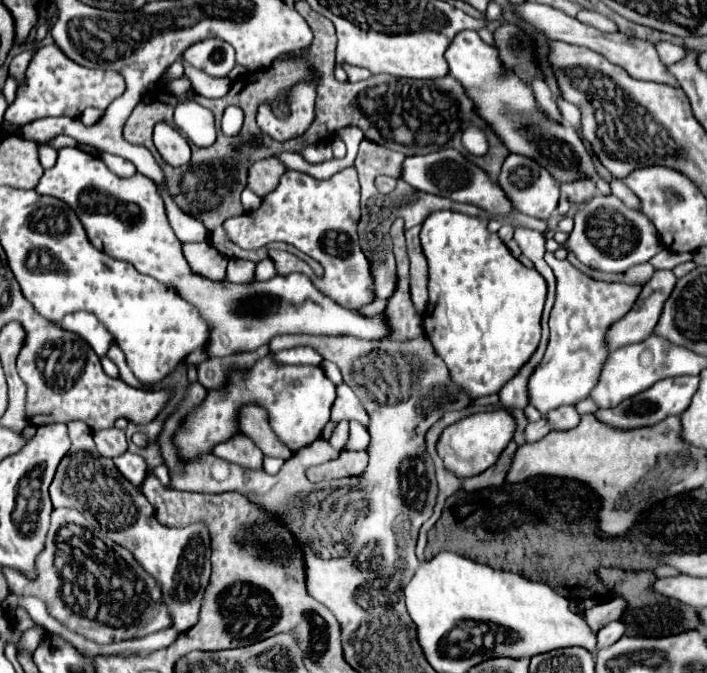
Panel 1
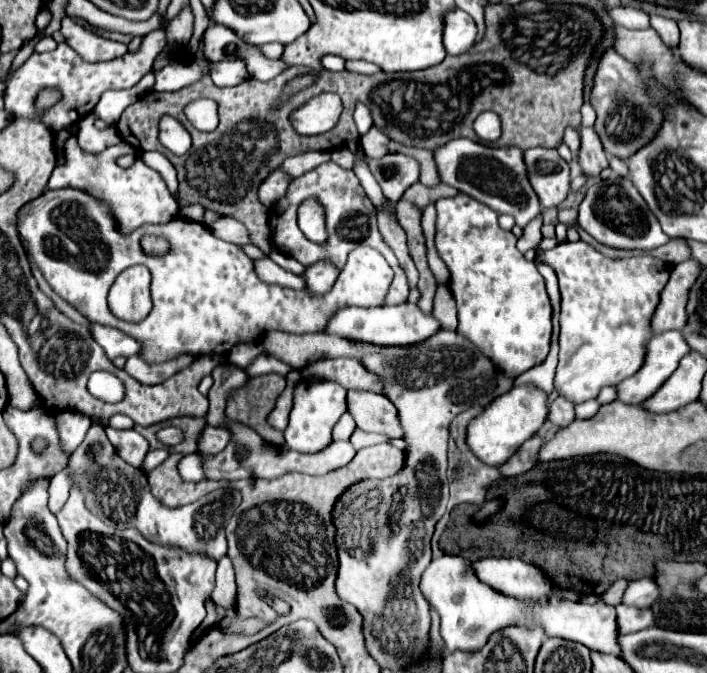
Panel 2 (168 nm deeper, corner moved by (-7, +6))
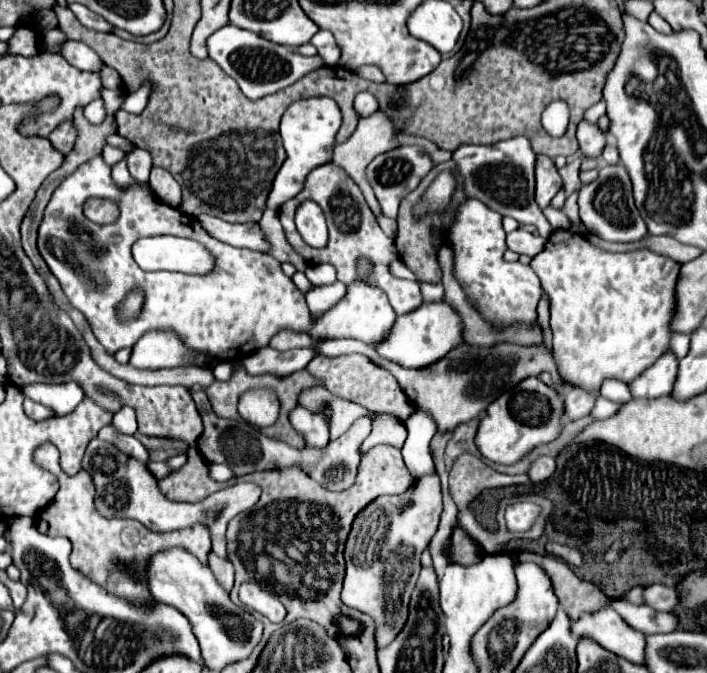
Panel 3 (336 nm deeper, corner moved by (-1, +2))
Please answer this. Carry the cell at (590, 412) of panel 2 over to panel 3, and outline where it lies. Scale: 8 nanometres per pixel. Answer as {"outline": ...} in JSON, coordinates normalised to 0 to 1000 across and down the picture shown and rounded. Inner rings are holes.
{"outline":[[[846,590],[843,599],[840,599],[840,608],[835,611],[835,620],[840,620],[840,623],[857,623],[857,620],[868,617],[874,608],[877,608],[877,599],[857,596],[854,590]]]}

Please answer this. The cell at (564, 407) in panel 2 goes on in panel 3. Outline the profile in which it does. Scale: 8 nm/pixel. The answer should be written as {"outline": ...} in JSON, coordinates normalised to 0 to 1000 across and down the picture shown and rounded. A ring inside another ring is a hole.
{"outline":[[[806,578],[798,590],[798,608],[801,608],[801,623],[812,626],[820,623],[826,617],[835,614],[837,602],[840,602],[840,587],[826,584],[823,578]]]}

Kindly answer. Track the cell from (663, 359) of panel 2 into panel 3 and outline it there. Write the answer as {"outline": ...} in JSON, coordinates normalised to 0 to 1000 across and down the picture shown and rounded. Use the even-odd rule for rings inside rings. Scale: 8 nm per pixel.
{"outline":[[[945,519],[922,545],[917,545],[908,557],[902,557],[897,566],[891,566],[891,584],[897,593],[925,593],[939,590],[950,581],[953,563],[956,563],[959,533]]]}

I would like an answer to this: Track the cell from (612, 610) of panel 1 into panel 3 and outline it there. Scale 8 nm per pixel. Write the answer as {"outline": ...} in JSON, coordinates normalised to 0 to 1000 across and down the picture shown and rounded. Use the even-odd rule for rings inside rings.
{"outline":[[[919,869],[919,872],[911,872],[911,896],[931,908],[948,908],[959,896],[959,884],[953,872]]]}

